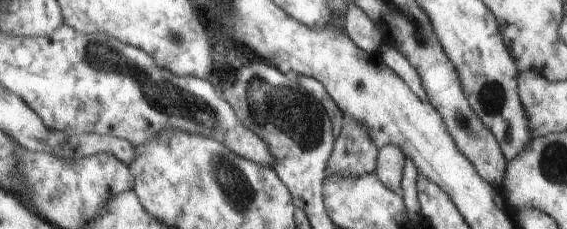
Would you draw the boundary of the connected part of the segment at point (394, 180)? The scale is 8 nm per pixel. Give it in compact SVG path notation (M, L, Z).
M386 144L380 148L378 160L376 160L376 178L398 196L402 196L400 180L402 180L404 164L406 164L404 152L398 146Z

